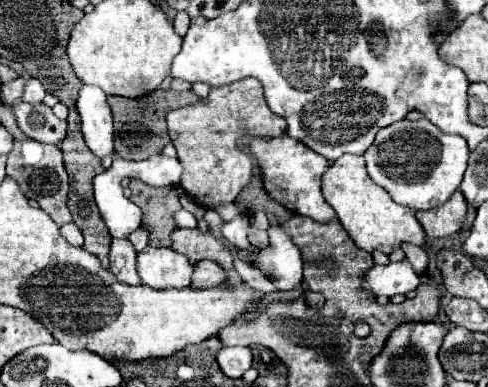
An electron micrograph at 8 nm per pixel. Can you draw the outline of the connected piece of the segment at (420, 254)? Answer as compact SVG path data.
M402 243L402 251L406 255L406 259L412 263L412 267L416 269L416 273L426 273L426 265L428 265L428 257L424 253L422 247L418 245L410 245L410 243Z

